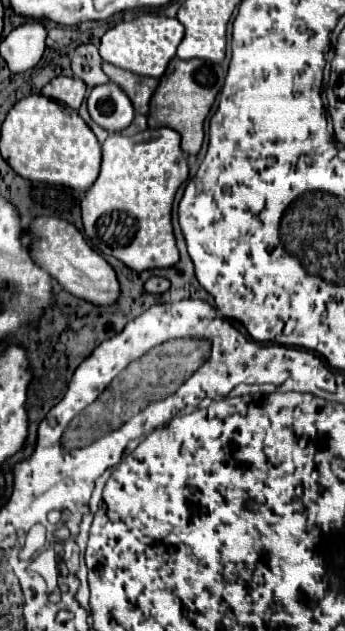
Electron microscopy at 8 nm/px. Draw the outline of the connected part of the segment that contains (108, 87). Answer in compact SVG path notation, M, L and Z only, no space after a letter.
M113 82L95 86L87 98L91 118L109 134L123 132L135 118L129 96Z

